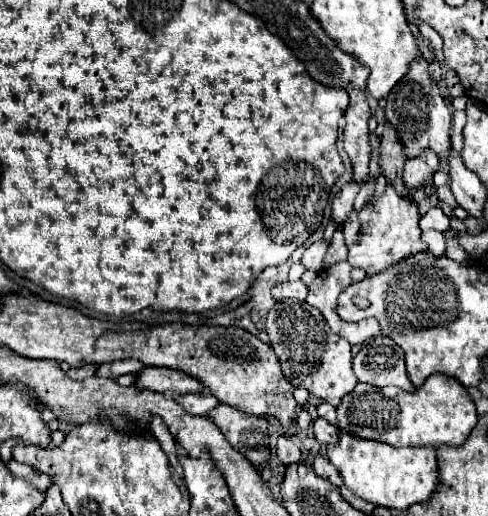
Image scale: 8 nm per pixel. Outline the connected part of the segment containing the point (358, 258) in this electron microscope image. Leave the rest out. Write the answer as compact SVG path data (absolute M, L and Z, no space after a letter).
M387 186L381 198L373 198L367 206L363 206L361 212L353 210L349 220L343 224L345 242L349 248L347 262L351 266L363 268L367 276L375 276L377 272L383 272L385 268L425 250L427 246L421 242L419 218L421 214L417 206L409 198L401 198L391 186Z

